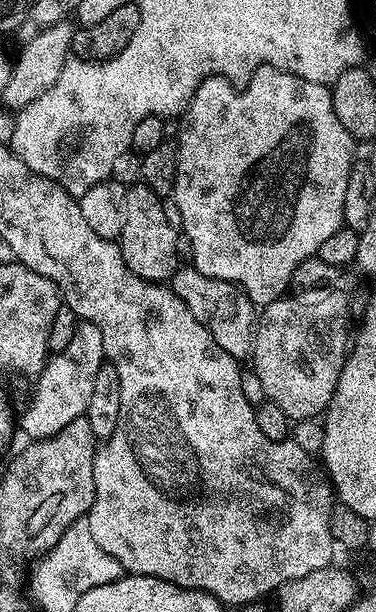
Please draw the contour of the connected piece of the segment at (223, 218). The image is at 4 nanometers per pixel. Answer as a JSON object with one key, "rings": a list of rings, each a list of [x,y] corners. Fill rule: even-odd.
{"rings":[[[262,65],[261,68],[255,70],[253,76],[244,82],[241,88],[235,87],[234,82],[226,81],[224,77],[209,77],[199,83],[185,112],[180,114],[180,121],[181,126],[175,134],[177,170],[171,205],[177,208],[177,213],[181,216],[179,229],[184,240],[185,237],[189,240],[189,253],[193,256],[192,268],[198,269],[200,273],[211,279],[230,281],[253,300],[254,306],[264,307],[272,301],[278,301],[286,296],[295,267],[299,267],[303,259],[317,256],[319,247],[323,247],[323,242],[331,239],[331,235],[335,235],[335,231],[343,225],[343,194],[347,191],[347,175],[355,164],[355,156],[353,157],[355,142],[353,136],[347,131],[347,127],[343,127],[343,123],[339,123],[339,117],[335,115],[330,86],[311,83],[299,75],[270,65]]]}

